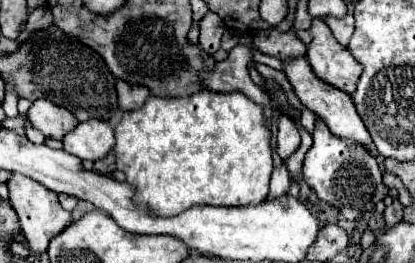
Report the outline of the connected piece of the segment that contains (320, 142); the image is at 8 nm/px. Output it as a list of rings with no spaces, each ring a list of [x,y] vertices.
[[[316,118],[314,144],[304,158],[304,180],[318,194],[320,200],[336,206],[346,220],[356,220],[366,212],[372,212],[378,202],[388,196],[388,188],[382,182],[382,170],[376,158],[356,142],[336,138],[330,128]]]

